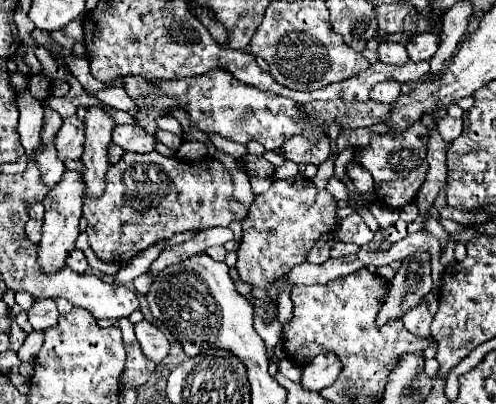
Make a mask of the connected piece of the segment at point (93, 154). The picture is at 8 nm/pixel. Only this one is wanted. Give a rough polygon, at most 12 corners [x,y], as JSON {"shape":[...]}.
{"shape":[[98,105],[86,121],[84,183],[88,197],[106,189],[114,121]]}

